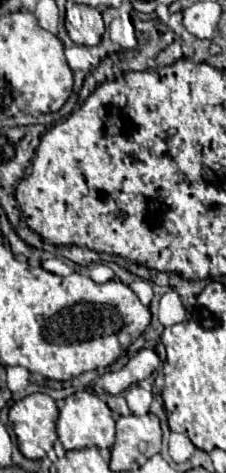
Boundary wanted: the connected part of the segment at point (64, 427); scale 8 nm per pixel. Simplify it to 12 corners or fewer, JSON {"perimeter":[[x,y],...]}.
{"perimeter":[[96,394],[64,400],[56,432],[66,450],[110,448],[114,416]]}

